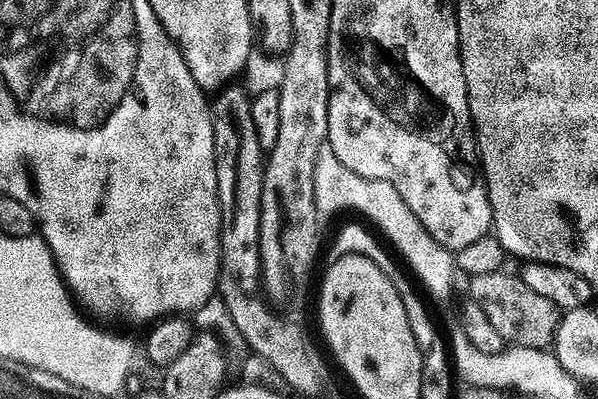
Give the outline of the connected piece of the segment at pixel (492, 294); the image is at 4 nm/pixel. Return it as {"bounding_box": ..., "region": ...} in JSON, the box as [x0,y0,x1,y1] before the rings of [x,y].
{"bounding_box":[467,271,562,350],"region":[[[508,271],[478,275],[467,282],[471,304],[490,319],[494,331],[502,335],[509,346],[547,350],[556,340],[556,328],[562,313],[550,299],[536,294],[518,275],[512,277]]]}

